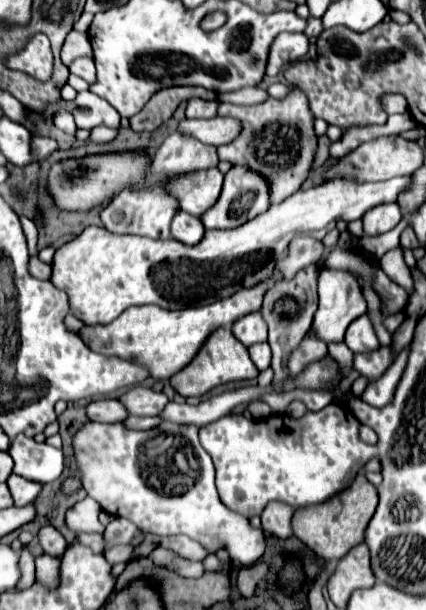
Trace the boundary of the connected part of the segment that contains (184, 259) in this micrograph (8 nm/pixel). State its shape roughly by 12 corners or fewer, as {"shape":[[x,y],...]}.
{"shape":[[410,176],[330,180],[240,228],[88,226],[50,282],[88,326],[206,306],[266,280],[294,236],[396,202]]}

